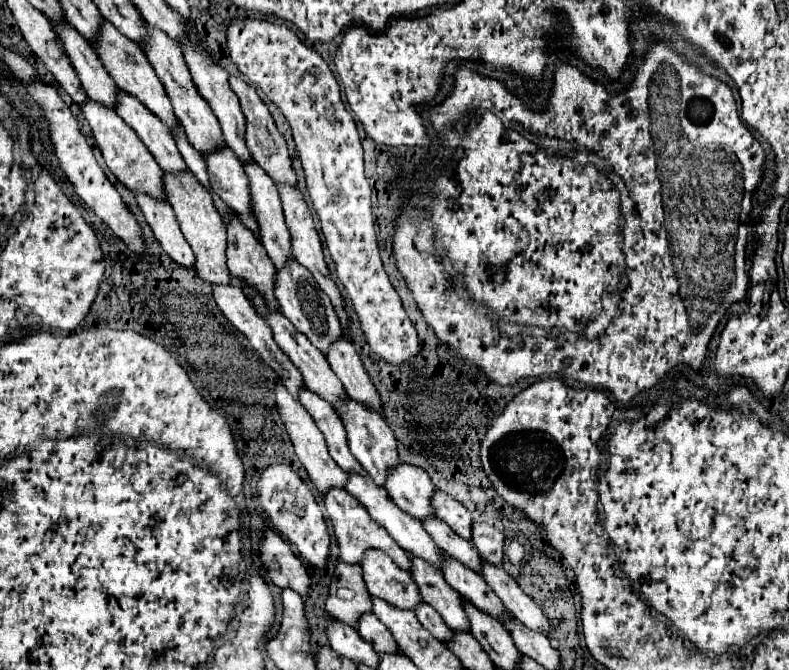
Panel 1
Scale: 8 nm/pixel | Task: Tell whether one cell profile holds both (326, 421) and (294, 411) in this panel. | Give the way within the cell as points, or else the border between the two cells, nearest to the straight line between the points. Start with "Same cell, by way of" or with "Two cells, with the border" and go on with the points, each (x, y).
Two cells, with the border (298, 398), (303, 407), (309, 412), (309, 415), (315, 420), (321, 433), (323, 433), (329, 455), (346, 472)

